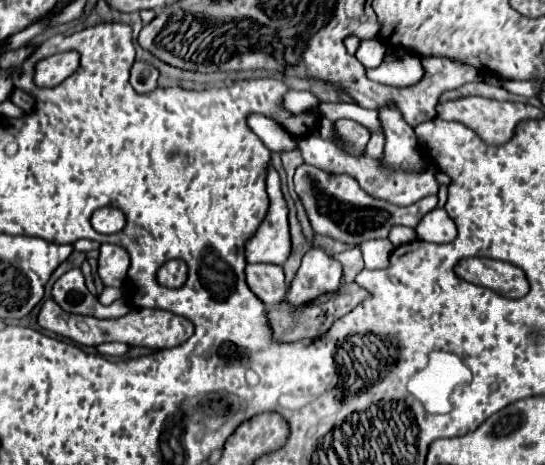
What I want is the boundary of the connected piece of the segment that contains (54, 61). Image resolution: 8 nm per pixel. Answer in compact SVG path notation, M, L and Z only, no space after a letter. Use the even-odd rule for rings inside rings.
M61 52L53 54L49 58L43 58L35 64L33 82L39 88L51 88L61 84L65 78L69 78L79 68L79 52Z

